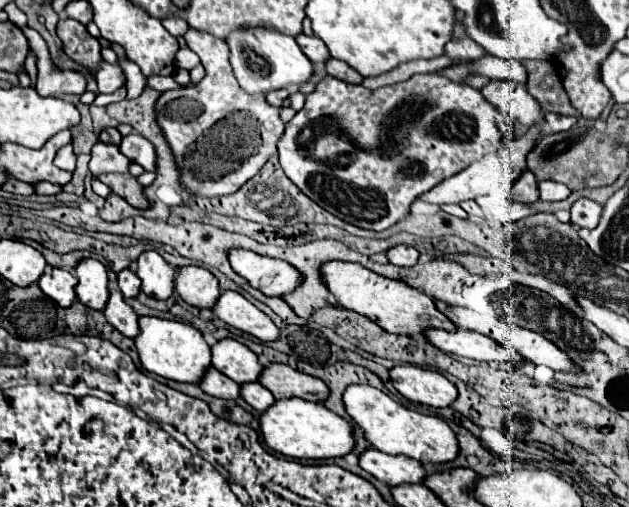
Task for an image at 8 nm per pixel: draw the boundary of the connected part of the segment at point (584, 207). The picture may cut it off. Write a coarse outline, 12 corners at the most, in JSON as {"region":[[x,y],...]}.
{"region":[[578,199],[570,209],[570,223],[592,229],[604,205]]}

